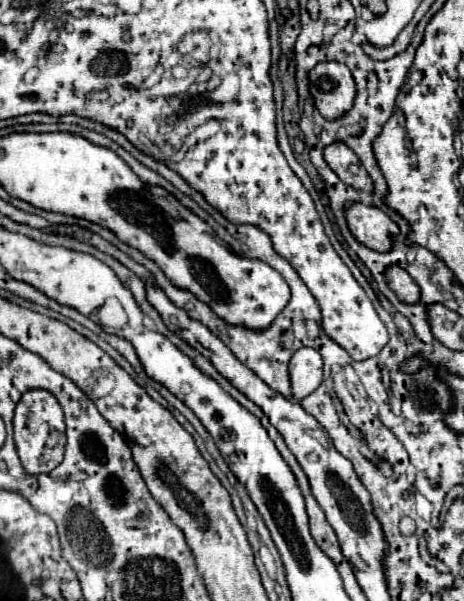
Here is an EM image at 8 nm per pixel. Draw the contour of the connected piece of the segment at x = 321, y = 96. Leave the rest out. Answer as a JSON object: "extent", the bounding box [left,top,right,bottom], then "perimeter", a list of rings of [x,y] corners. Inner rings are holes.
{"extent":[309,62,355,120],"perimeter":[[[319,62],[309,72],[309,92],[319,114],[327,120],[335,120],[351,108],[355,98],[355,82],[345,64]]]}

